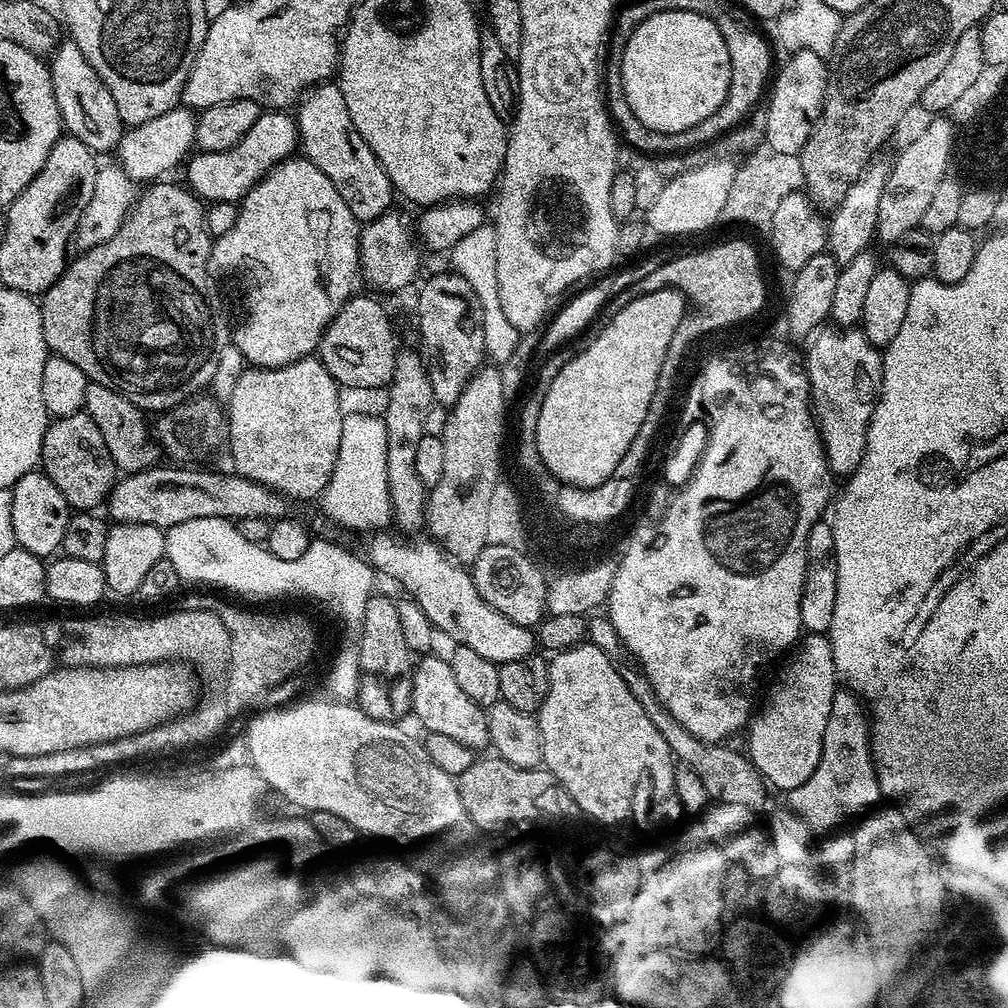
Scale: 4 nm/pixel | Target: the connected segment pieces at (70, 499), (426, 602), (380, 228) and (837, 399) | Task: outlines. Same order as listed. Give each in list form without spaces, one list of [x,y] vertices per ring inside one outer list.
[[[81,410],[69,416],[55,417],[49,423],[42,438],[42,454],[39,467],[62,490],[69,509],[96,510],[112,495],[118,483],[118,469],[114,458],[106,447],[106,438],[87,411]]]
[[[380,530],[373,535],[376,537],[368,544],[367,563],[379,575],[381,572],[397,580],[408,591],[405,593],[426,610],[426,618],[430,618],[437,633],[453,636],[456,644],[470,646],[470,650],[482,654],[482,658],[490,658],[490,662],[498,666],[533,655],[538,644],[533,629],[510,622],[510,618],[489,606],[482,594],[478,594],[471,571],[465,565],[457,564],[435,539],[416,540],[420,538],[405,538],[395,531],[386,531]]]
[[[389,210],[382,213],[376,220],[369,220],[360,229],[360,276],[377,293],[396,292],[399,288],[404,288],[416,276],[416,271],[420,268],[421,245],[414,235],[413,217],[403,216],[397,210]]]
[[[821,331],[811,337],[810,343],[812,345],[808,348],[808,360],[806,356],[806,371],[808,373],[808,395],[812,405],[812,415],[816,427],[820,429],[820,440],[824,444],[824,457],[828,460],[829,469],[837,477],[844,478],[860,465],[860,459],[864,453],[868,423],[872,417],[872,407],[876,404],[880,390],[884,357],[881,349],[865,338],[863,331],[832,331],[836,332]]]

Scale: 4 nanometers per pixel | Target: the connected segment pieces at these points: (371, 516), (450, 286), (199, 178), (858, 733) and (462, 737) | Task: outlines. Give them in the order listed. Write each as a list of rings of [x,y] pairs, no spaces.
[[[345,415],[339,454],[320,502],[325,512],[348,528],[381,529],[391,519],[386,481],[386,428],[378,416]]]
[[[445,270],[421,286],[420,297],[416,300],[416,316],[420,319],[420,340],[424,343],[432,399],[437,405],[451,406],[456,403],[458,394],[462,394],[466,381],[486,360],[484,319],[478,294],[474,294],[474,286],[470,286],[466,278]]]
[[[261,111],[258,122],[246,130],[246,138],[242,138],[238,146],[217,152],[197,151],[187,161],[187,187],[205,202],[239,202],[270,169],[289,159],[295,153],[292,151],[297,151],[299,142],[300,131],[296,129],[295,119],[287,111]]]
[[[838,690],[834,694],[834,706],[830,706],[830,718],[822,738],[822,758],[814,774],[791,792],[790,807],[802,817],[806,826],[810,826],[813,837],[819,838],[819,859],[820,856],[824,859],[825,866],[832,871],[831,879],[836,879],[840,886],[850,882],[854,862],[852,832],[840,831],[848,823],[851,825],[857,818],[863,817],[880,799],[880,783],[876,777],[876,766],[872,763],[870,720],[865,705],[855,692]]]
[[[424,654],[415,661],[412,674],[411,715],[420,719],[425,733],[446,734],[447,737],[454,738],[473,750],[487,749],[489,742],[485,709],[466,698],[466,693],[458,687],[458,682],[454,679],[454,670],[450,670],[447,659],[443,655],[436,655]]]

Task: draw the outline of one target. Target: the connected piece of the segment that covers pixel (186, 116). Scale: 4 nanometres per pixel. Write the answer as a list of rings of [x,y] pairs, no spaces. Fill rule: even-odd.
[[[177,106],[158,118],[150,118],[150,122],[129,127],[125,131],[124,137],[120,139],[118,149],[120,160],[118,160],[118,164],[131,180],[152,182],[163,177],[160,176],[163,172],[178,167],[180,159],[182,159],[182,164],[185,157],[193,151],[195,142],[196,116],[193,109]]]

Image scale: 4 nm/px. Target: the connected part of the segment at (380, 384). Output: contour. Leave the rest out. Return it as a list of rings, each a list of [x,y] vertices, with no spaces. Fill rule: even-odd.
[[[353,295],[328,324],[320,339],[318,358],[337,385],[343,387],[383,388],[392,381],[398,345],[388,312],[375,300],[377,297]]]

